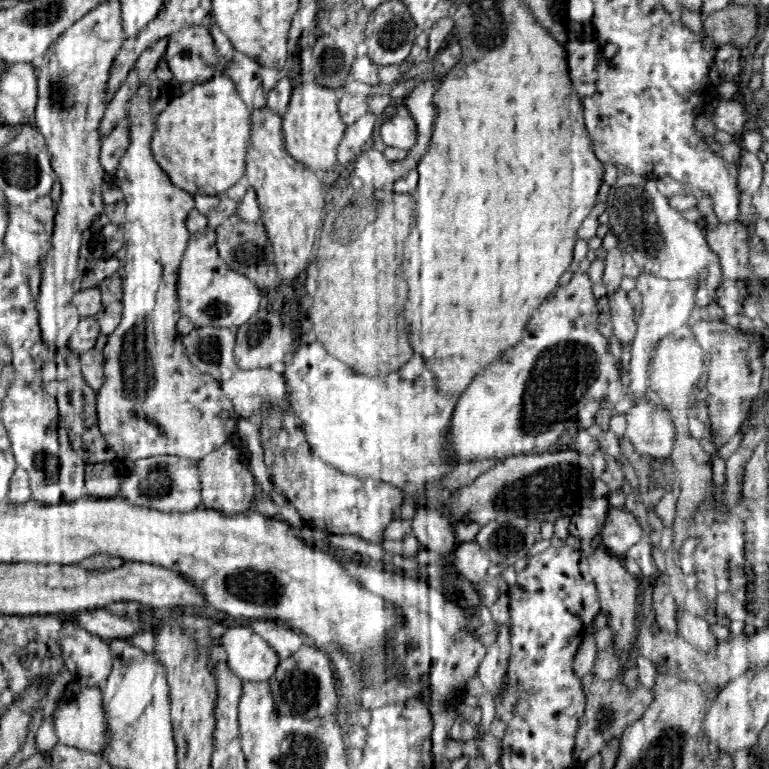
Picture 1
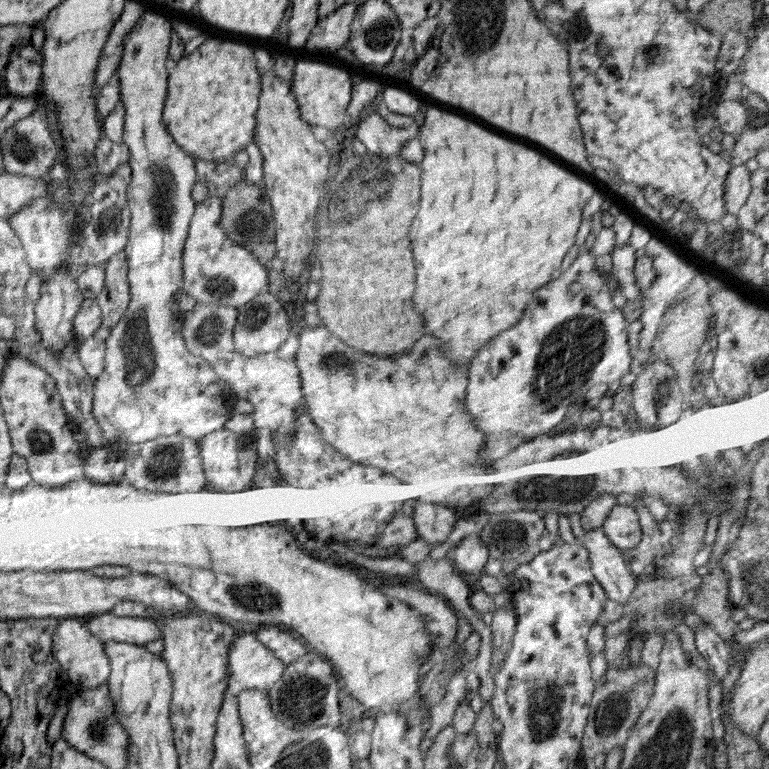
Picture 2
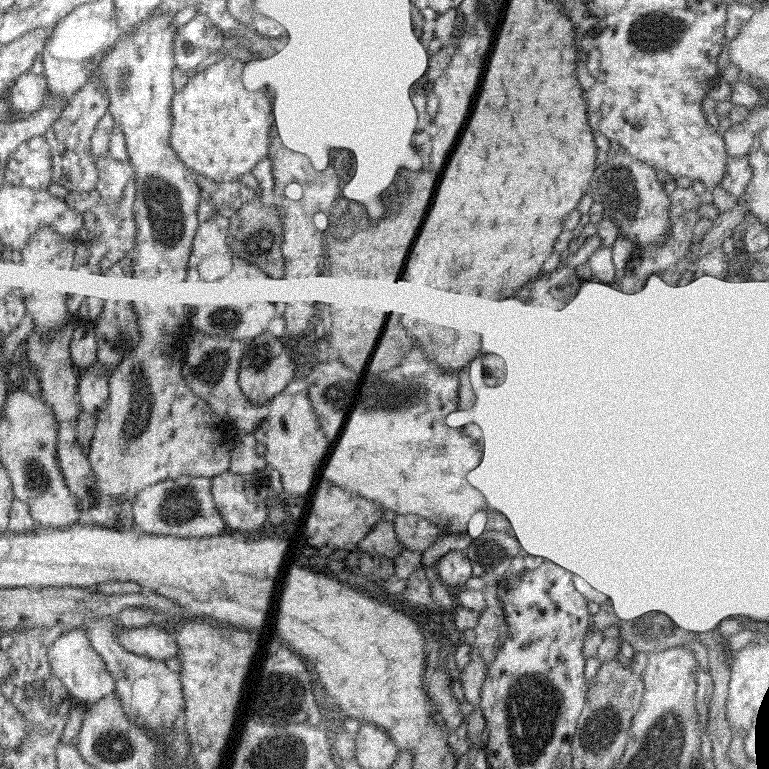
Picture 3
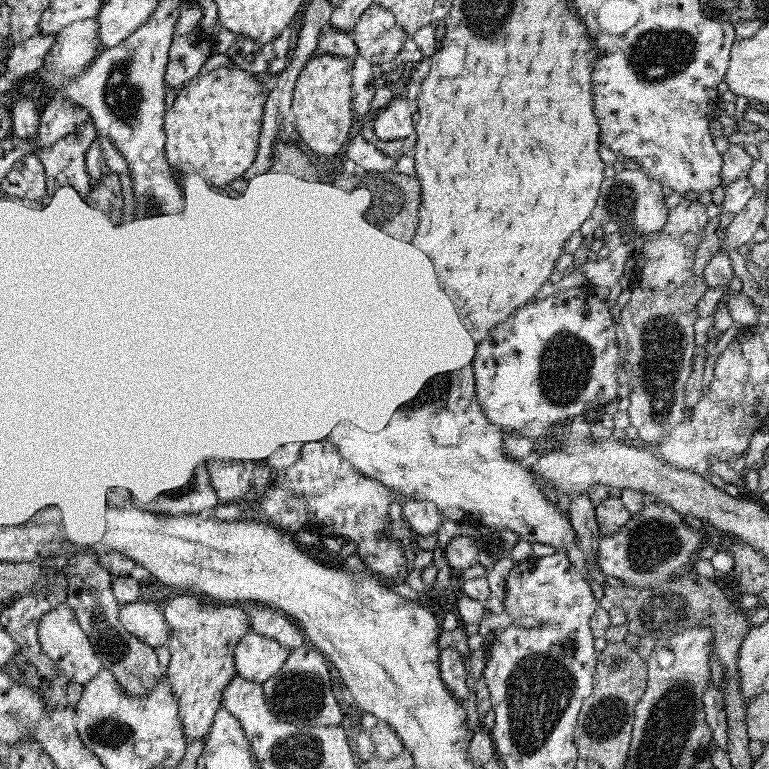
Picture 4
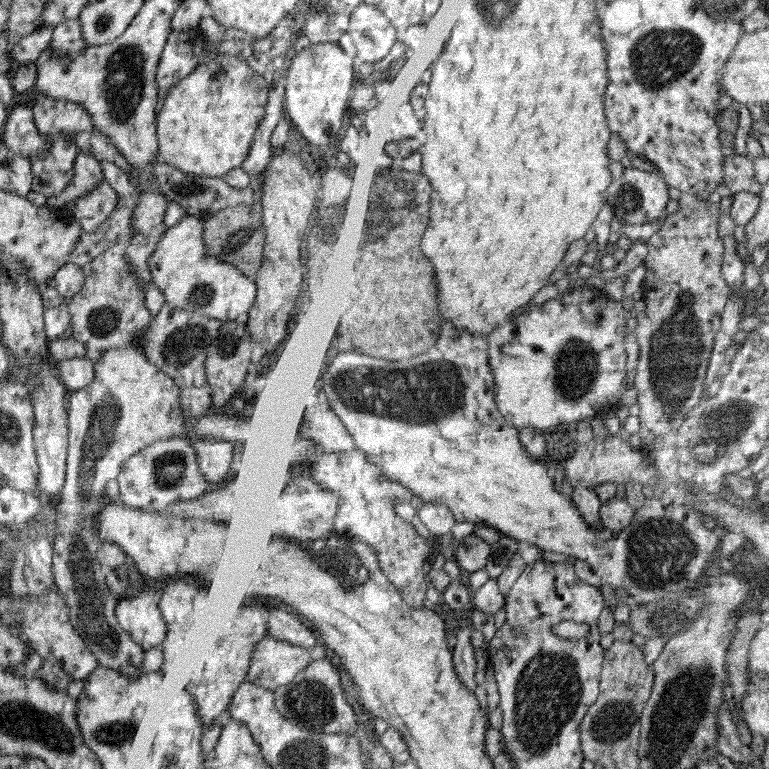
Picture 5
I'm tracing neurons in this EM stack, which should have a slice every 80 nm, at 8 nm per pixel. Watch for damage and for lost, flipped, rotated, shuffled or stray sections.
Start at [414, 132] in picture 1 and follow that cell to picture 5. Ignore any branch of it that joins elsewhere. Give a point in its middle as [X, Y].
[400, 124]

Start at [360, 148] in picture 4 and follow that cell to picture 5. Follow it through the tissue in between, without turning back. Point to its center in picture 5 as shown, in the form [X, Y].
[359, 145]

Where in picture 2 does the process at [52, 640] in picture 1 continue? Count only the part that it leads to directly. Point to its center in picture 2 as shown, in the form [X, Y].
[20, 650]

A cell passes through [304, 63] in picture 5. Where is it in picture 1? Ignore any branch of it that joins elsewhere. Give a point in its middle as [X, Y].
[313, 131]

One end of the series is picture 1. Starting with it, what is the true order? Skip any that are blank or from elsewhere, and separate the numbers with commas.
1, 2, 3, 4, 5

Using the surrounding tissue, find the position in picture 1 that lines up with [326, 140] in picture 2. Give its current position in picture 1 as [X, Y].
[322, 172]

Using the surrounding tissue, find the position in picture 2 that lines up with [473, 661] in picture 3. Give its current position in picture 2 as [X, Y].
[484, 647]

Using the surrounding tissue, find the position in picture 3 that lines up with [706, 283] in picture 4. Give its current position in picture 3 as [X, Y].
[698, 271]

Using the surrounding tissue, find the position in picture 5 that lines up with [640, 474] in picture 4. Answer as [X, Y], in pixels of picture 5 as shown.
[648, 478]

